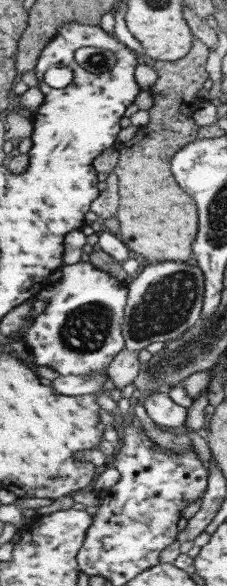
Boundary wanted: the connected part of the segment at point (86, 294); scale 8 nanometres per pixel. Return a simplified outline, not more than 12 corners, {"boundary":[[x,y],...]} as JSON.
{"boundary":[[61,267],[21,339],[60,376],[105,374],[123,349],[126,284]]}

